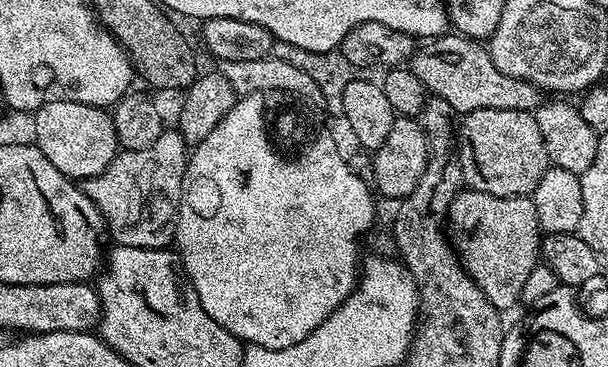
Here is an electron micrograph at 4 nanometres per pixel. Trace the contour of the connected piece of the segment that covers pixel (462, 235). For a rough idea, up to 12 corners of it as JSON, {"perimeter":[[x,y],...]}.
{"perimeter":[[462,190],[446,228],[495,308],[542,260],[532,197]]}

